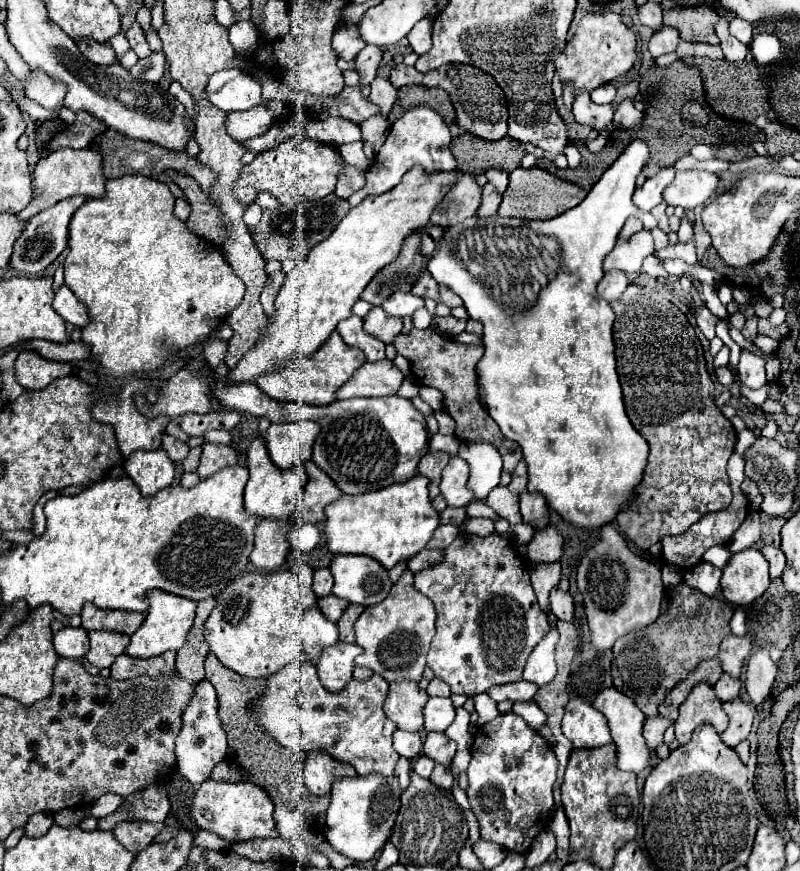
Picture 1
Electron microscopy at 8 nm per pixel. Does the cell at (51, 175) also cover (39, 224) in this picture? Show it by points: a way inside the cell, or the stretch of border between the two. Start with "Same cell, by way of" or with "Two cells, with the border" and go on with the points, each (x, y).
Two cells, with the border (26, 222), (34, 217), (34, 215), (37, 215), (39, 211), (43, 211), (68, 197), (84, 196), (87, 200)

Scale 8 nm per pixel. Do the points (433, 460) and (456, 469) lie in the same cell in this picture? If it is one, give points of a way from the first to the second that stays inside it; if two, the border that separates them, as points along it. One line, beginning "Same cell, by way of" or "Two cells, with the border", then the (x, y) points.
Two cells, with the border (441, 494), (439, 488), (441, 474), (444, 470), (444, 467), (448, 465), (451, 457)

